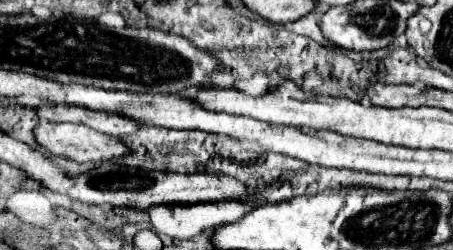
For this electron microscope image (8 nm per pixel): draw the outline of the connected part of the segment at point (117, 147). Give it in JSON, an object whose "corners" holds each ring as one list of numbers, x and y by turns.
{"corners":[[42,122,34,134,44,148,74,162,110,162,130,152,120,138,100,134,84,124]]}

